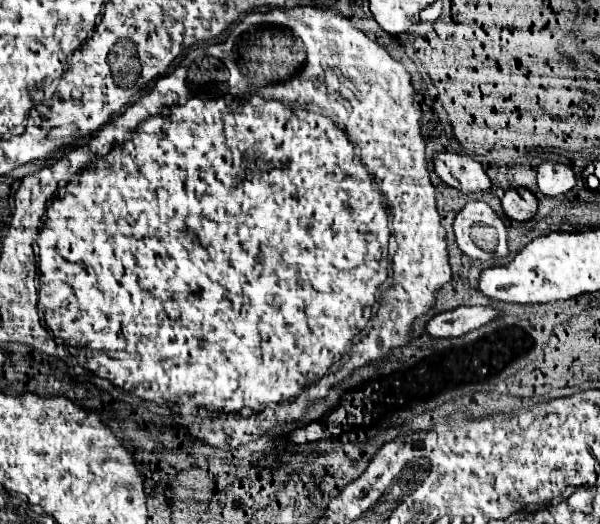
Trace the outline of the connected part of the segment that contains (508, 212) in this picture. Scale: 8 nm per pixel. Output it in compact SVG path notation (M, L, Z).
M513 188L505 192L505 196L501 198L501 206L505 216L509 216L511 220L527 222L537 212L537 198L527 188Z

